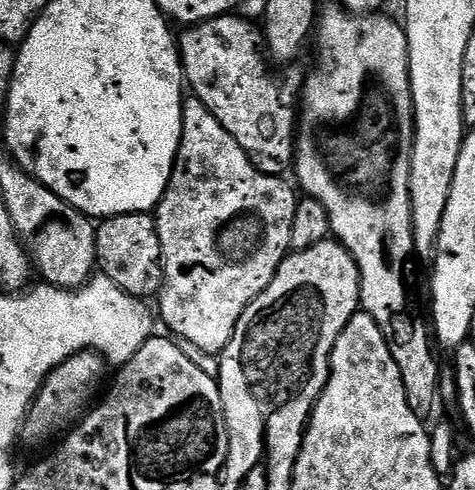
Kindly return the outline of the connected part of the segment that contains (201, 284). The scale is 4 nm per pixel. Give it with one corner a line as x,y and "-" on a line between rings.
190,95
183,100
182,138
178,148
178,157
174,161
174,170
170,176
168,187
162,196
162,202
158,204
156,210
158,234
162,244
162,263
166,271
166,278
162,280
162,291
157,298
156,305
159,305
157,305
157,308
160,310
161,324
163,321
171,329
169,332
175,338
185,342
187,346
195,345
202,353
221,354
222,350
228,347
228,343
236,331
236,323
240,323
240,315
244,315
246,308
266,290
268,283
272,283
280,263
291,252
292,215
296,215
299,198
294,197
293,191
282,180
281,176
261,173
254,166
250,154
242,150
240,143
236,143
236,139
232,139
232,135
228,135
228,131
224,131
224,127
220,127
216,115
212,115
212,111
208,111
208,107
204,107
204,103
200,103
197,97

